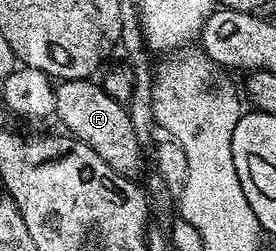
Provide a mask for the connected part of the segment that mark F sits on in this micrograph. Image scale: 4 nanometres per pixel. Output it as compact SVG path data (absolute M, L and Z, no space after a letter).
M66 79L54 87L56 96L55 118L64 122L63 130L73 139L82 141L122 177L139 180L140 170L146 167L146 151L135 136L129 108L123 102L108 96L103 86L92 79Z

